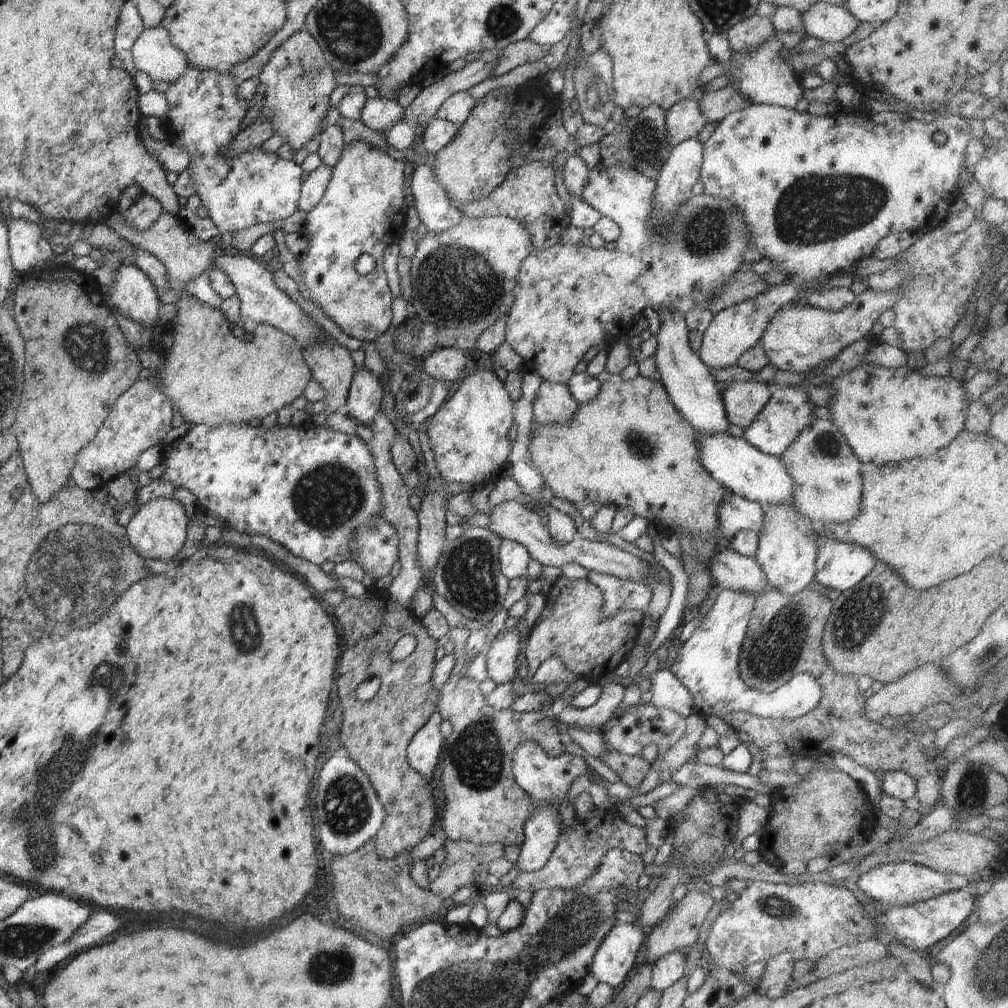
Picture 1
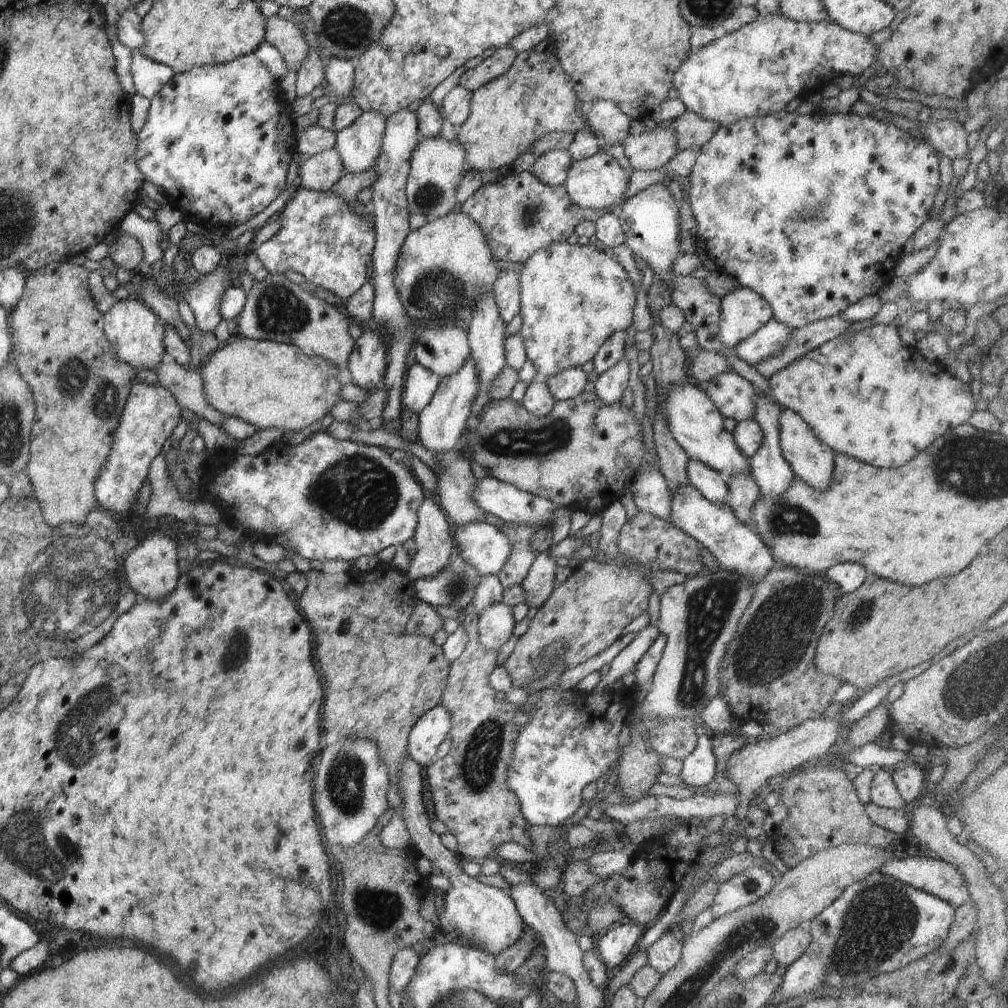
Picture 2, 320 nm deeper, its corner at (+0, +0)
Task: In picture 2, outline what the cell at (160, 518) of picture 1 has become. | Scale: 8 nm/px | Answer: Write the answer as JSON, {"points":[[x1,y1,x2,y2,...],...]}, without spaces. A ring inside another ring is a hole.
{"points":[[163,534,153,535,140,543,124,561,125,577,128,586,140,599,162,601,177,585,180,576,179,559,176,555,176,543]]}

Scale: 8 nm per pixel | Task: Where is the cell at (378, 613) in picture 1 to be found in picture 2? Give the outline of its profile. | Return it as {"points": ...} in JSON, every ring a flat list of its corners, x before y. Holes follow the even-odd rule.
{"points":[[379,562,377,567,373,568,370,572,363,573,350,568,347,571,333,575,324,573,322,578,310,579,308,582,302,584,294,593,294,596,298,610,303,614,311,628,315,662,317,665,320,664,320,670,324,672,324,684,326,686,324,686,324,712,321,715,324,718,324,728,326,730,335,730,340,737,351,739,365,738,374,741,375,745,378,745,381,759,388,767,389,779,392,783,396,784,397,774,401,768,402,761,408,757,408,735,418,718,427,710,441,704,441,696,443,695,450,670,450,663,444,658,443,648,440,645,436,645,432,637,408,634,405,631,405,626,413,611,413,605,418,600,414,578,410,575,402,574,401,571,395,569,391,564]]}

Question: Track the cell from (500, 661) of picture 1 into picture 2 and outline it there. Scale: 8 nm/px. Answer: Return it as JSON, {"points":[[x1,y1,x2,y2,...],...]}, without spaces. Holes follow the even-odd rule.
{"points":[[502,602,487,606,479,614,478,621,479,639,482,646,496,654,513,634,515,624,511,606]]}

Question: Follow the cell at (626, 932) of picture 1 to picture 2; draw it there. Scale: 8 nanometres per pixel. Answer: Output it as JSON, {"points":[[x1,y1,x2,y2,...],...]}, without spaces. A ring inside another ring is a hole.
{"points":[[625,920,606,930,598,940,598,950,608,967,619,966,630,952,636,948,636,943,644,936,646,929,639,923]]}

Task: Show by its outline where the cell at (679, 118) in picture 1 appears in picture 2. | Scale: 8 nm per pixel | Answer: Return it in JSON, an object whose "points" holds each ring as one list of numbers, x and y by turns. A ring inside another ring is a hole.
{"points":[[669,123,637,137,628,135,622,144,625,158,634,171,658,170,678,152,675,133]]}

